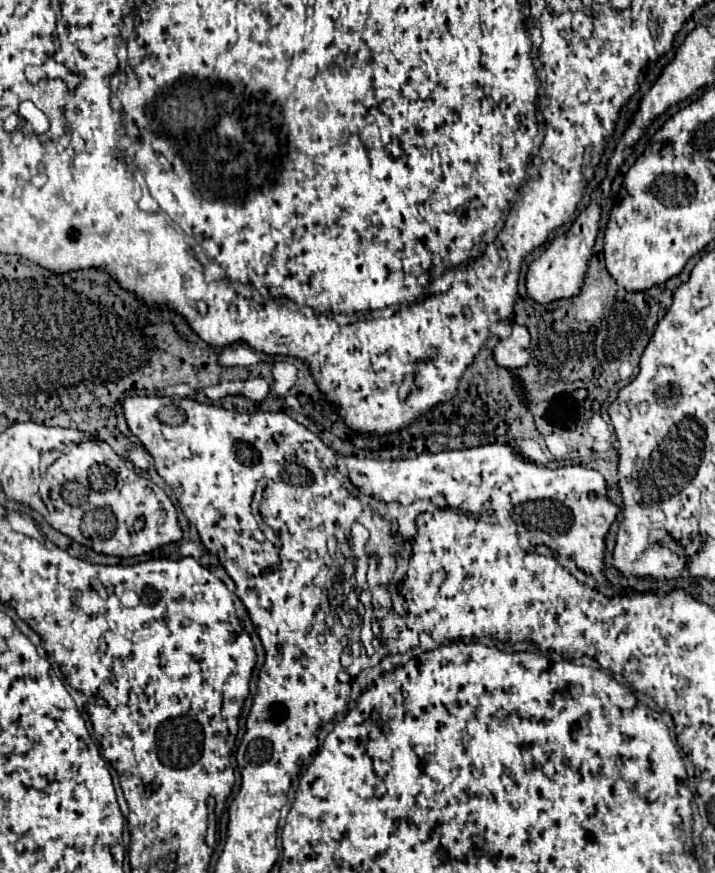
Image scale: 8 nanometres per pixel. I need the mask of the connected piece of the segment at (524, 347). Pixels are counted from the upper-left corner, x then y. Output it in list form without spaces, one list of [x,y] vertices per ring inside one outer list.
[[[513,326],[509,338],[495,346],[495,362],[503,368],[517,370],[529,362],[529,330],[525,326]]]

